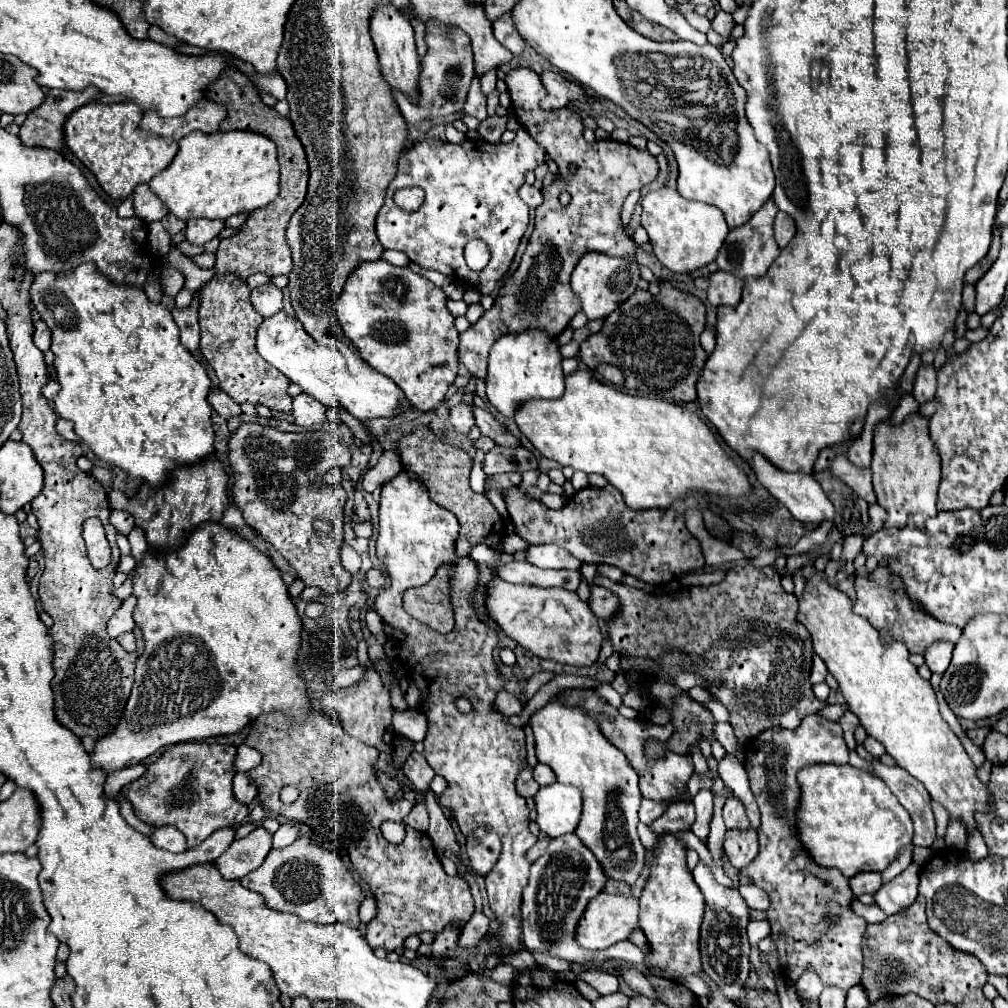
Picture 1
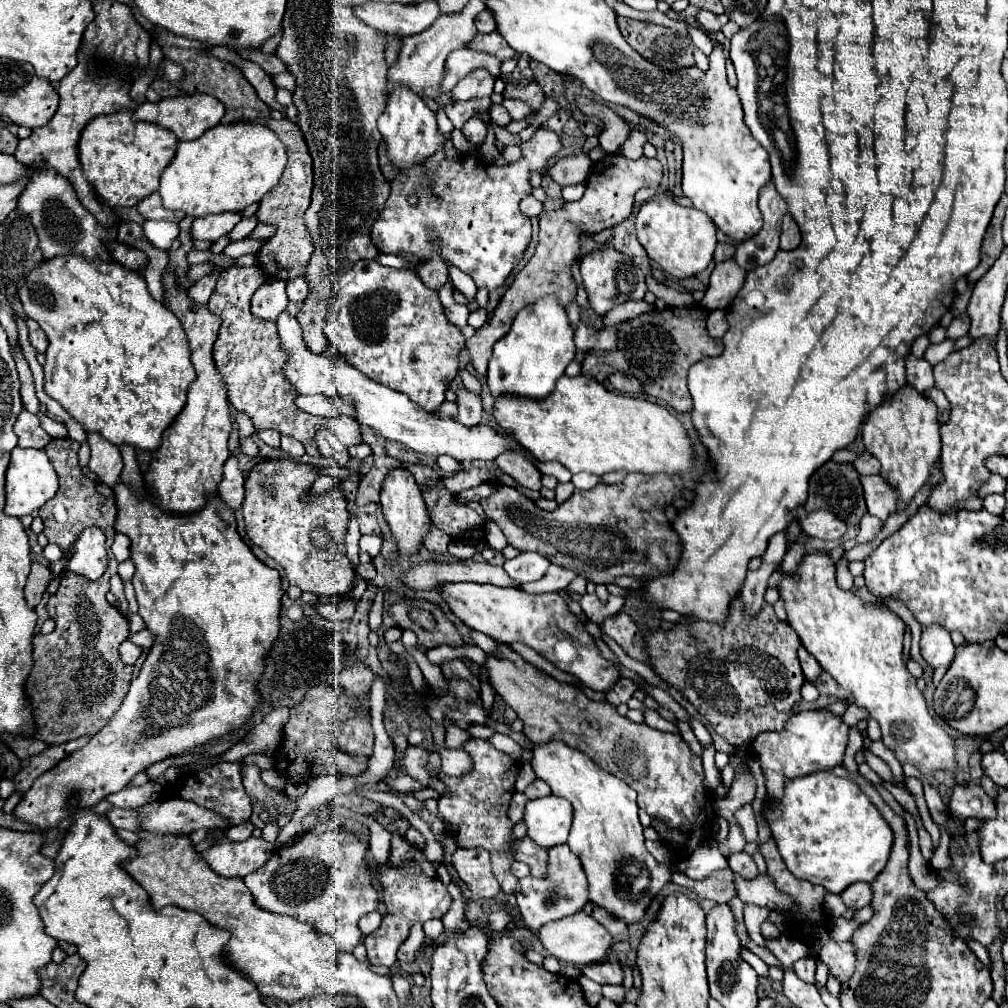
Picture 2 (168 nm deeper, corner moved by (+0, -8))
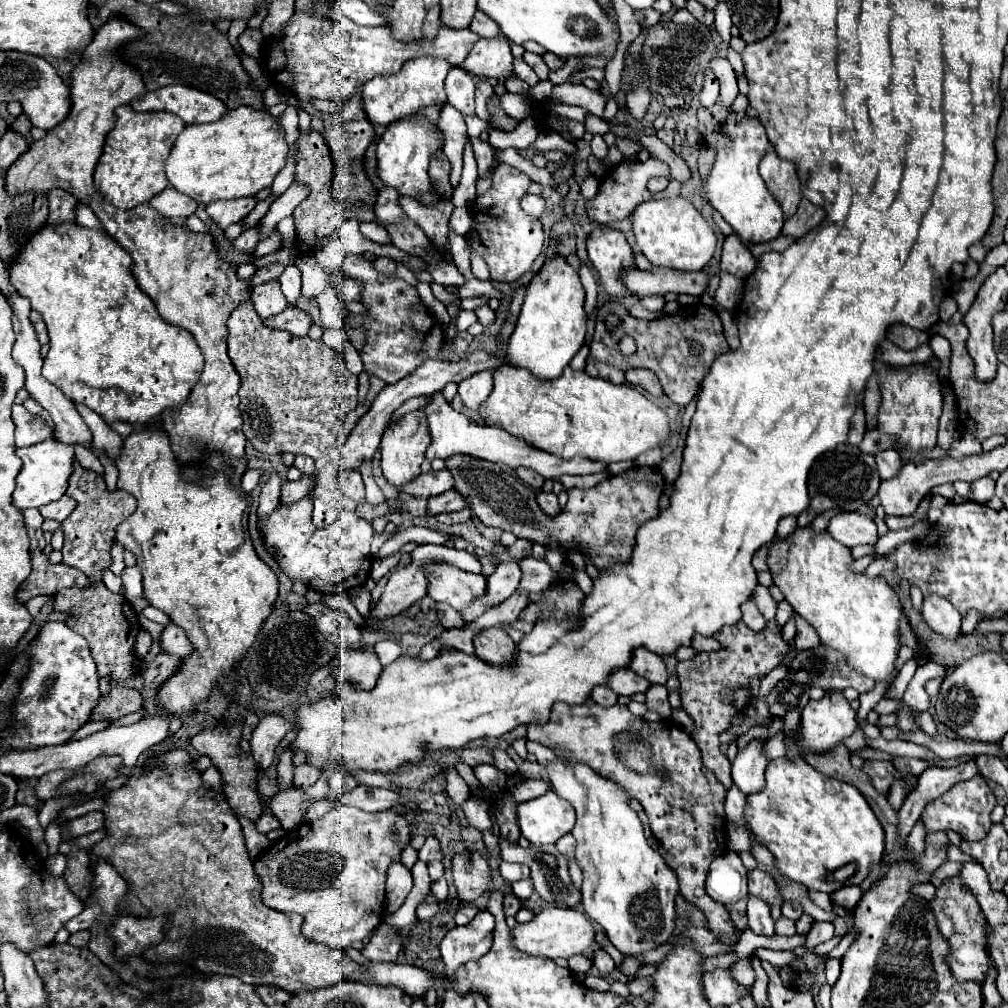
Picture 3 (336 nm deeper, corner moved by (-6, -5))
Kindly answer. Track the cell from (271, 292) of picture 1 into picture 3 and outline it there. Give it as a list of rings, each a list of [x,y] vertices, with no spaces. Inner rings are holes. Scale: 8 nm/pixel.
[[[267,281],[267,283],[263,283],[263,285],[257,285],[257,287],[251,291],[251,301],[253,301],[255,311],[257,311],[259,317],[263,317],[263,319],[281,313],[281,311],[289,305],[287,299],[285,299],[283,293],[281,293],[279,281]]]

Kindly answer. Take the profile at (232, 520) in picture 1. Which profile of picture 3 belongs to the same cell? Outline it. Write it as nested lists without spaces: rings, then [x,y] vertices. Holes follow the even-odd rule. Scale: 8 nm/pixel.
[[[247,469],[247,471],[245,471],[245,475],[243,475],[243,481],[241,481],[243,491],[245,491],[245,493],[251,493],[251,491],[259,485],[261,475],[263,475],[263,471],[261,471],[261,469]]]

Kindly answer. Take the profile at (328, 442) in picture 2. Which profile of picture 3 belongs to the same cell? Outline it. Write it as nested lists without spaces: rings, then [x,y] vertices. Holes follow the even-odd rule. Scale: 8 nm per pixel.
[[[359,471],[341,473],[339,489],[347,499],[351,499],[355,503],[363,503],[365,501],[365,485],[363,485],[363,479],[361,479]]]

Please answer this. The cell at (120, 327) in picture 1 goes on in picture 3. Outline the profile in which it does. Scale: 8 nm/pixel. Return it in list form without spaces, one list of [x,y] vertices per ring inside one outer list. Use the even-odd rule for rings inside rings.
[[[47,221],[47,225],[43,225],[43,233],[37,233],[35,237],[31,237],[31,241],[27,241],[27,245],[23,245],[23,253],[19,253],[19,257],[15,257],[15,261],[9,267],[9,277],[11,277],[11,285],[17,289],[17,293],[31,301],[31,307],[41,313],[41,317],[49,329],[49,353],[47,353],[45,363],[43,363],[43,377],[49,379],[53,385],[57,385],[71,401],[83,403],[89,409],[97,411],[107,423],[127,421],[133,425],[147,425],[147,423],[153,423],[155,417],[159,417],[165,409],[179,407],[187,399],[187,395],[191,393],[191,387],[197,383],[197,379],[203,371],[203,355],[201,355],[191,333],[187,333],[181,327],[169,325],[157,313],[157,307],[151,301],[151,297],[147,297],[139,289],[135,277],[131,275],[131,263],[133,263],[133,259],[107,233],[81,227],[75,221],[65,221],[65,223],[49,223]]]

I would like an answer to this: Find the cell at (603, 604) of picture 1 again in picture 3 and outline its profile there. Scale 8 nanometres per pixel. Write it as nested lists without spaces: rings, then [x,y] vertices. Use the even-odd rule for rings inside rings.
[[[637,649],[633,655],[633,663],[631,669],[635,673],[639,673],[641,677],[645,677],[647,681],[651,681],[653,685],[665,685],[667,681],[667,671],[665,671],[665,663],[659,655],[649,653],[647,649]]]

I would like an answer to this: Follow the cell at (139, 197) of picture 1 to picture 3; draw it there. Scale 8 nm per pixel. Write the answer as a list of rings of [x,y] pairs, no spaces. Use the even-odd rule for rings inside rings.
[[[167,187],[157,197],[153,197],[149,205],[157,209],[163,217],[169,217],[169,219],[187,219],[197,209],[197,203],[191,201],[191,197],[185,197],[183,193],[175,191],[173,187]]]

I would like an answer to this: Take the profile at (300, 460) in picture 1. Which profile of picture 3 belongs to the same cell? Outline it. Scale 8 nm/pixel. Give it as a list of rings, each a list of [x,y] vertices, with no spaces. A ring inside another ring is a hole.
[[[303,497],[301,501],[293,503],[293,505],[279,505],[279,509],[275,509],[259,527],[263,539],[273,545],[279,551],[279,565],[281,569],[297,581],[303,581],[307,587],[325,593],[325,595],[333,595],[335,591],[339,595],[347,595],[347,589],[353,587],[361,587],[367,581],[367,575],[371,571],[371,553],[369,553],[369,543],[373,539],[373,529],[367,521],[359,519],[355,515],[355,511],[343,511],[339,515],[339,519],[333,525],[327,525],[323,529],[315,527],[311,523],[311,511],[313,511],[313,499],[311,497]]]

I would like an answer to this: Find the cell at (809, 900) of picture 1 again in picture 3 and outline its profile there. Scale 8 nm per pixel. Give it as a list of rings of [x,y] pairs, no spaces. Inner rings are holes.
[[[825,691],[823,699],[819,701],[809,701],[803,709],[803,717],[801,717],[801,729],[799,729],[799,747],[789,745],[787,749],[787,757],[789,759],[797,759],[801,757],[797,753],[797,749],[805,749],[805,751],[813,751],[813,753],[823,753],[833,749],[835,745],[843,743],[845,737],[849,737],[853,731],[857,729],[857,717],[855,711],[851,709],[849,701],[843,697],[841,691]]]

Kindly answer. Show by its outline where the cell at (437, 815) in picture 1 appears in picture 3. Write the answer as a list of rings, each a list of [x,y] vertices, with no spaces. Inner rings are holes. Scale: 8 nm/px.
[[[297,765],[295,775],[293,775],[293,785],[299,789],[307,789],[309,785],[313,785],[319,779],[319,775],[321,775],[321,771],[311,765]]]

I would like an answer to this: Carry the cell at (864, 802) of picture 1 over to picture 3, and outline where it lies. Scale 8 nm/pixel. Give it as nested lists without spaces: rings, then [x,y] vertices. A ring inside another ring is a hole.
[[[787,757],[769,761],[765,769],[765,787],[747,797],[745,817],[759,845],[765,845],[775,859],[779,873],[807,889],[833,893],[845,885],[859,885],[867,877],[871,863],[879,863],[885,851],[885,833],[863,795],[845,781],[821,775],[803,759],[787,761]]]

